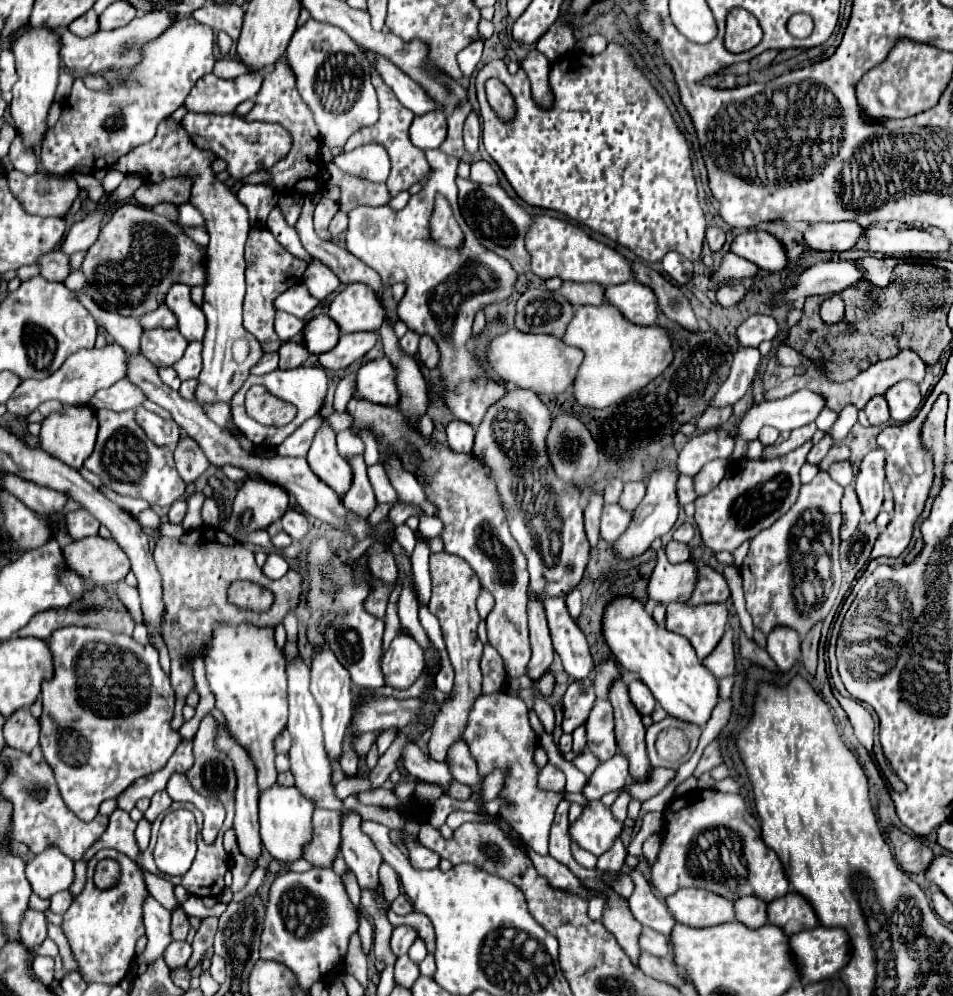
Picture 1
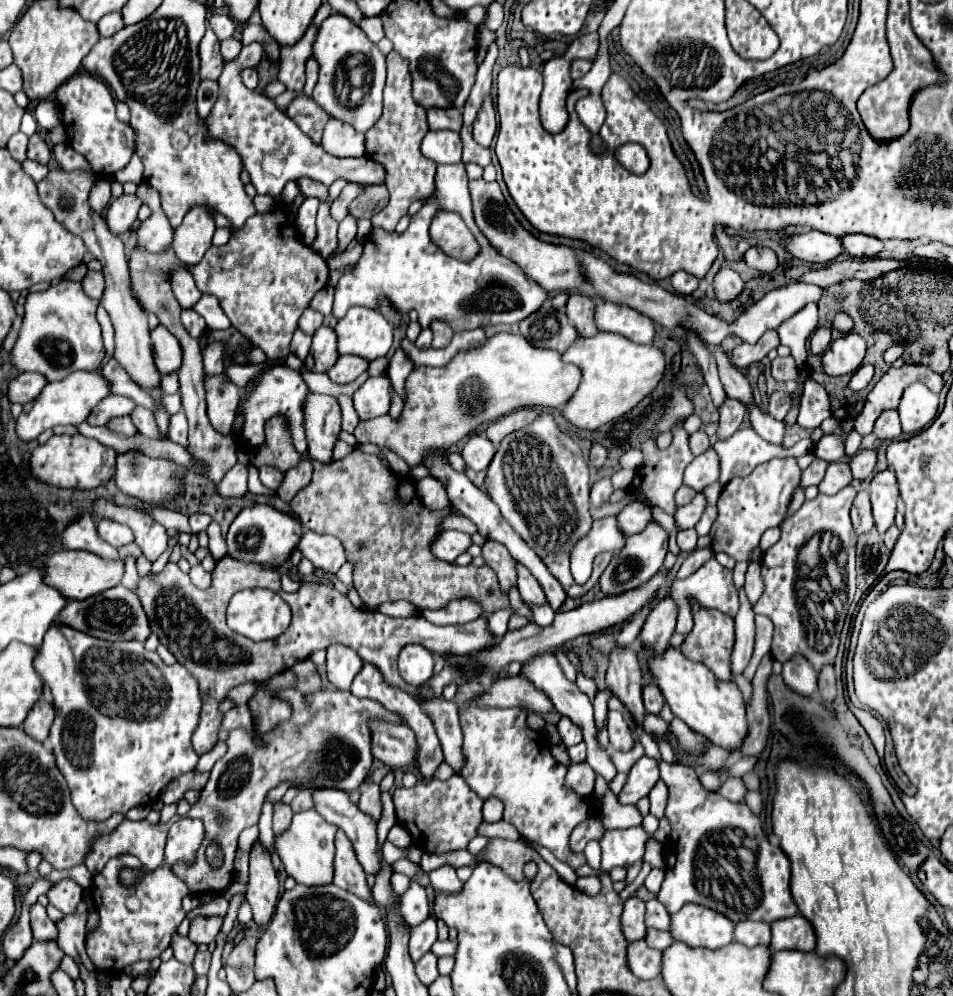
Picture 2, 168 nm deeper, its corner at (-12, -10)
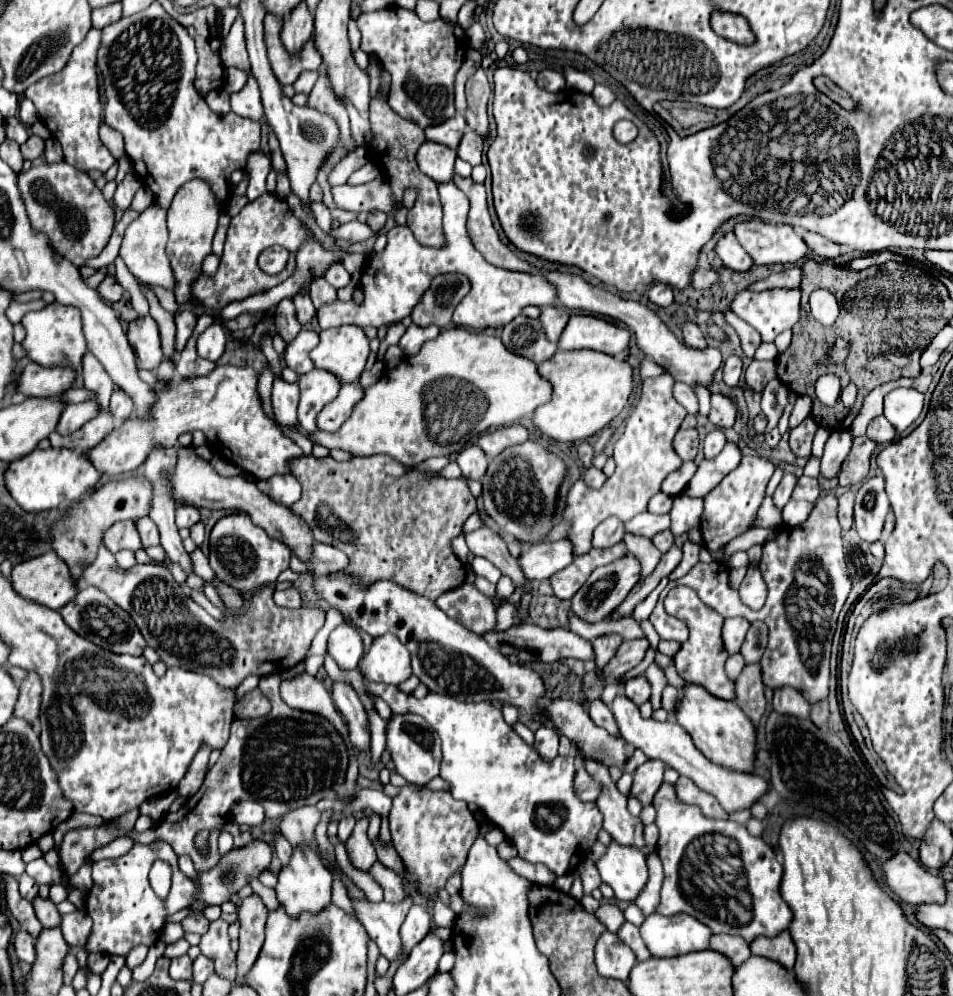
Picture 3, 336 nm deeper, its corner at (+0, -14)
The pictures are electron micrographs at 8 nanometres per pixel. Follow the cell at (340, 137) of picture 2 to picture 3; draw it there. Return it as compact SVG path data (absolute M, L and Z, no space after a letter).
M320 70L320 78L318 78L314 90L310 92L306 106L308 106L308 108L312 106L312 108L318 110L320 114L326 112L328 116L332 116L332 118L336 120L336 124L338 124L338 130L340 130L340 144L342 144L348 152L354 152L354 150L356 150L354 138L352 138L352 134L350 134L350 128L348 128L348 114L346 114L344 106L338 102L336 94L332 94L332 90L330 90L326 78L324 78L324 70Z

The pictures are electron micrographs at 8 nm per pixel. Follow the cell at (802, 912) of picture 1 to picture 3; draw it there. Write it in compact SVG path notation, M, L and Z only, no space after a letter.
M788 930L780 932L774 938L766 938L766 936L754 938L752 954L776 960L786 968L794 968L794 962L796 962L796 948L794 948L794 942L792 942Z

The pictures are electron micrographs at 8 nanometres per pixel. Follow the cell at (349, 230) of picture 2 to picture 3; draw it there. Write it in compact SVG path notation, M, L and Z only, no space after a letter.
M330 264L328 270L324 272L324 280L330 282L334 288L342 288L350 282L350 274L344 270L342 264Z

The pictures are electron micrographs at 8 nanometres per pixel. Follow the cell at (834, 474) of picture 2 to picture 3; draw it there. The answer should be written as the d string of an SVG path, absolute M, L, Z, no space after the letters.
M800 476L796 490L792 494L792 498L800 498L806 502L816 502L820 498L820 486L818 486L818 478L808 478L808 476Z

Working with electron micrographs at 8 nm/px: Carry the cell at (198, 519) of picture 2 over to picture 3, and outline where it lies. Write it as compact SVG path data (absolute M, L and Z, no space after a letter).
M180 506L176 510L176 526L178 528L192 528L200 520L200 514L192 506Z

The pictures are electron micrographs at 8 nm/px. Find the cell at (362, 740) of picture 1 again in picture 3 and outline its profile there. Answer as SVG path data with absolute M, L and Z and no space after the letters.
M334 682L332 688L332 700L338 708L338 712L344 716L350 744L356 752L368 752L370 750L370 728L368 728L368 716L364 706L360 704L356 692L340 682Z

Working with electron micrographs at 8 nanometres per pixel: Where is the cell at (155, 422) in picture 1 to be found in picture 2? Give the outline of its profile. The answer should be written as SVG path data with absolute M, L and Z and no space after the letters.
M136 406L136 408L132 410L130 418L132 418L132 422L136 424L136 430L138 430L140 434L144 434L144 436L148 436L148 438L160 438L158 428L156 428L156 422L154 422L154 416L152 416L152 412L150 412L148 408Z

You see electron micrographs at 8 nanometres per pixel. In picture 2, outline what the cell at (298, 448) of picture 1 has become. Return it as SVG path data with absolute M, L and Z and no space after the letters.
M302 460L300 466L296 466L296 468L292 468L292 470L288 470L288 472L284 474L284 482L280 484L278 496L280 496L286 504L290 504L290 500L292 500L304 486L308 486L310 478L312 478L312 464L310 464L308 460Z

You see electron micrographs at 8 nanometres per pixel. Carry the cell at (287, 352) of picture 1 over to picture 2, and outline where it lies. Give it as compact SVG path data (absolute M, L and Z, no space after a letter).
M296 328L296 334L292 336L290 350L292 350L300 360L304 360L304 358L308 356L308 352L310 352L310 338L312 338L312 336L304 334L300 328Z

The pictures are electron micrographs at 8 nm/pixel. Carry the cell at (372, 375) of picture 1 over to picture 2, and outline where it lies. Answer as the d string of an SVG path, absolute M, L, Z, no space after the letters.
M388 376L368 378L356 392L354 392L354 410L360 420L370 420L380 414L388 414L390 410L390 380Z

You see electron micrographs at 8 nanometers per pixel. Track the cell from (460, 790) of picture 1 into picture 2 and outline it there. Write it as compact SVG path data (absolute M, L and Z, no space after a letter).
M458 774L446 782L432 778L428 782L418 782L412 788L402 786L394 790L396 816L398 822L410 832L412 844L438 856L468 848L468 842L476 836L476 830L482 824L482 804L484 800L476 792L468 790L468 784Z

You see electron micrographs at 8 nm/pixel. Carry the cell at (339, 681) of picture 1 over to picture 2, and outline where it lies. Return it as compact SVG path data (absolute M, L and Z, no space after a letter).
M332 644L328 646L328 660L326 660L326 672L330 684L334 684L340 690L350 690L354 676L360 672L362 658L358 652L344 644Z

